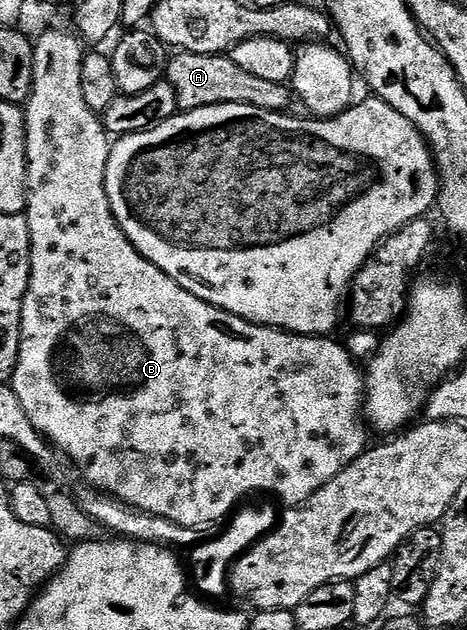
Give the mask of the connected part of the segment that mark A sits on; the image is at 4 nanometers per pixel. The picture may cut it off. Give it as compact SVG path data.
M176 51L167 58L166 80L173 85L177 103L181 110L197 109L218 103L238 103L253 105L259 109L284 111L289 108L290 89L287 84L280 84L270 79L258 78L232 61L231 56L211 53L198 55Z

